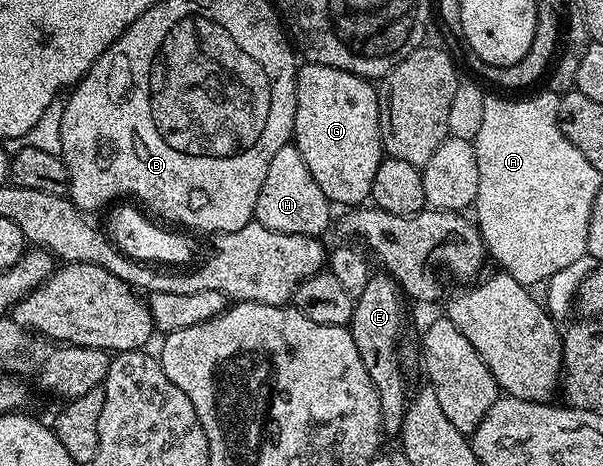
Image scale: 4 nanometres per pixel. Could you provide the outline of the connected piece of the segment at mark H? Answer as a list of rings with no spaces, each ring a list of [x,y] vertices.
[[[294,145],[278,149],[266,169],[266,181],[262,181],[262,193],[258,193],[255,222],[266,229],[274,229],[287,235],[323,236],[328,222],[332,219],[333,204],[329,203],[326,193],[318,186],[318,181],[306,169],[302,153]]]

